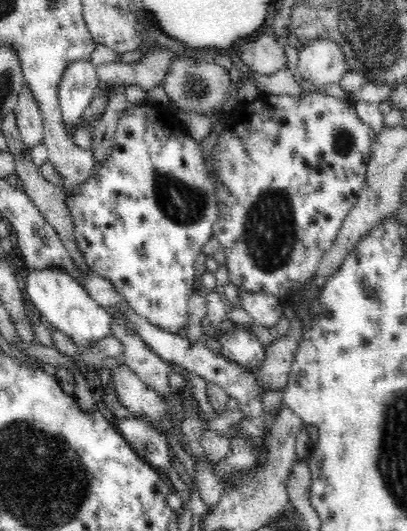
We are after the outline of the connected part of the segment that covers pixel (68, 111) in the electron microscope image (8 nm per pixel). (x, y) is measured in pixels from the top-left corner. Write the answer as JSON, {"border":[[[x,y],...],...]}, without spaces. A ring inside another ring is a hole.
{"border":[[[73,62],[59,87],[59,102],[66,130],[74,128],[91,99],[99,96],[97,68],[91,62]]]}

